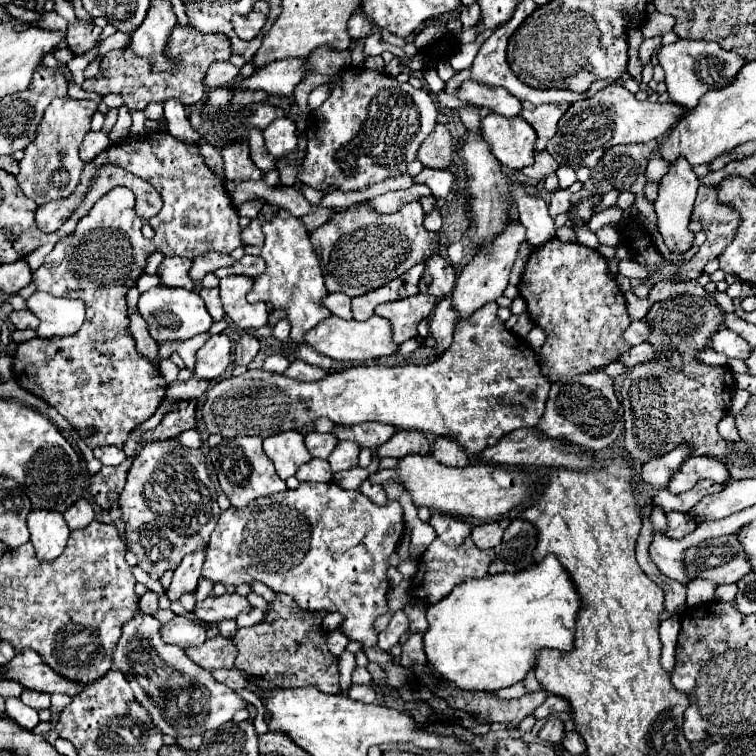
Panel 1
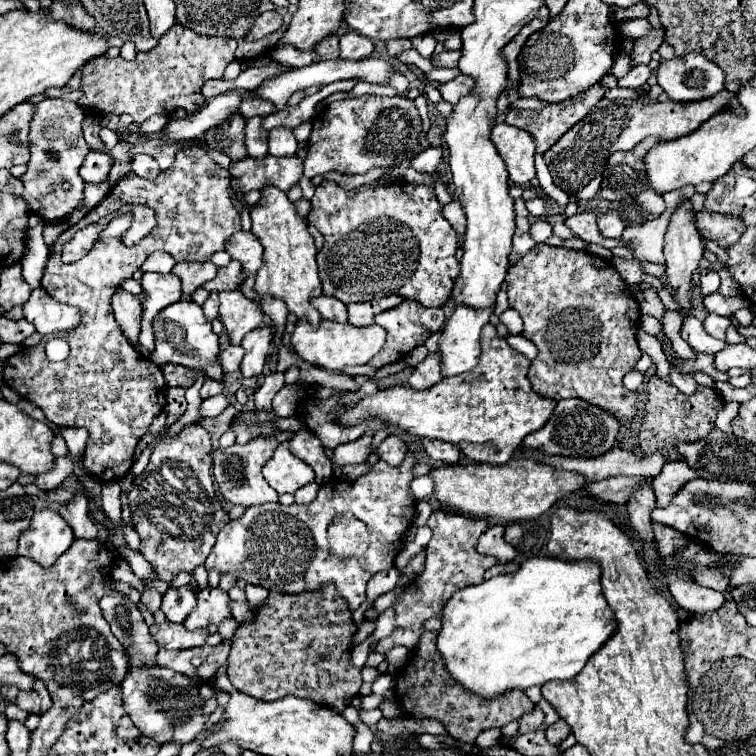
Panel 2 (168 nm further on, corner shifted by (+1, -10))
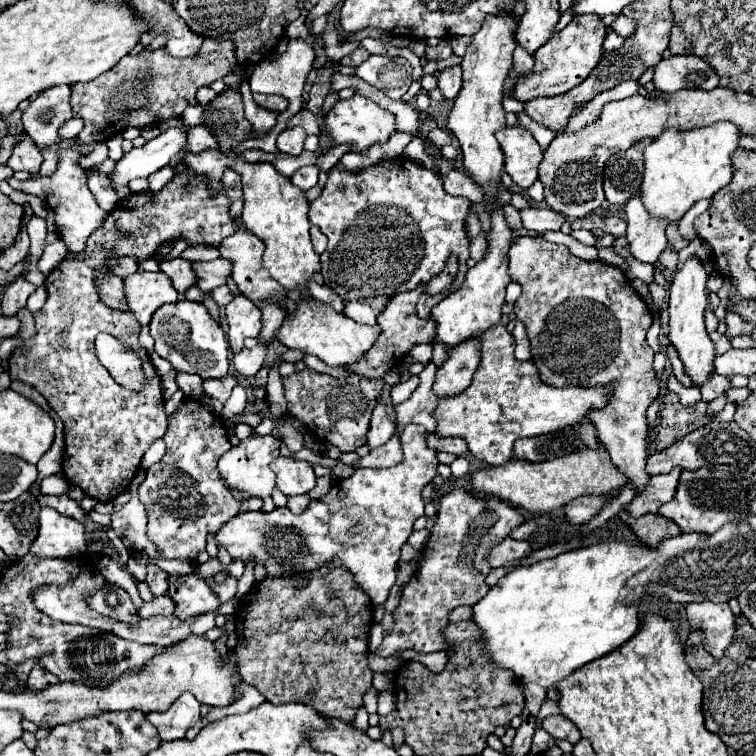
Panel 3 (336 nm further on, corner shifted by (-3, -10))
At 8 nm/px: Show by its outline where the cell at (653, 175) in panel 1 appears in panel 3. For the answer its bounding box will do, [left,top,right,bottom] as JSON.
[625,197,669,263]

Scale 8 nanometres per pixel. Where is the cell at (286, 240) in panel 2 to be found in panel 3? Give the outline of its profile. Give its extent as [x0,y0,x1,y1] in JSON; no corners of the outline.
[227,161,321,295]

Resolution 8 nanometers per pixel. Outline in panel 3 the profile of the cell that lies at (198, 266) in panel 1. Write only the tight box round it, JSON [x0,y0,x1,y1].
[161,259,197,295]

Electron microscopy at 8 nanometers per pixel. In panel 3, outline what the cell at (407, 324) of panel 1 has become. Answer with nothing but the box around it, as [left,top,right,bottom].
[349,291,437,379]

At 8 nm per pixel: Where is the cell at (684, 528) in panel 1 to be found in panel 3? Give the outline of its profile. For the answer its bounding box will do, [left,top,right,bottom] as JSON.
[619,511,681,547]

